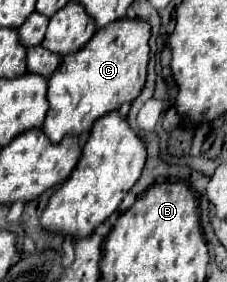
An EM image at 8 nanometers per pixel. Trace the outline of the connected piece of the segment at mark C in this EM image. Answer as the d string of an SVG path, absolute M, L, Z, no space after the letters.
M120 19L98 29L84 49L60 61L60 67L48 79L50 109L42 125L42 131L52 143L60 143L66 135L80 137L90 133L96 119L120 109L124 103L132 103L140 95L146 81L148 39L150 31L144 23L138 19Z

